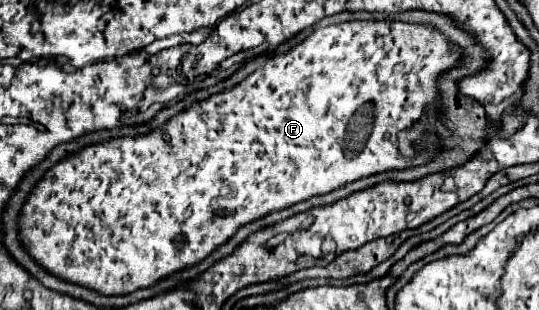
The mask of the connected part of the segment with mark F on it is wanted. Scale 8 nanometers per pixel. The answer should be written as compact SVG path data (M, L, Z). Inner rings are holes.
M346 22L340 26L328 26L315 29L312 36L308 36L300 46L289 50L269 51L252 60L262 60L250 76L234 86L232 90L224 90L208 100L202 100L194 106L190 106L186 112L174 116L168 124L156 128L148 136L138 138L118 138L112 142L102 142L90 148L84 148L76 152L74 156L62 160L56 164L42 182L34 188L30 198L24 204L22 220L20 220L20 238L30 252L30 256L50 270L52 274L72 280L76 284L94 288L102 294L128 294L138 288L152 286L154 282L166 278L168 274L198 264L204 260L216 246L224 244L242 224L252 222L256 218L262 218L274 210L292 206L296 202L308 200L316 194L326 194L334 188L344 186L346 182L384 172L394 168L408 168L416 164L408 164L408 160L400 154L398 148L398 132L404 128L410 128L414 122L420 120L424 106L432 102L436 94L436 78L452 68L458 62L458 54L450 52L448 40L428 28L428 26L416 26L407 22Z

